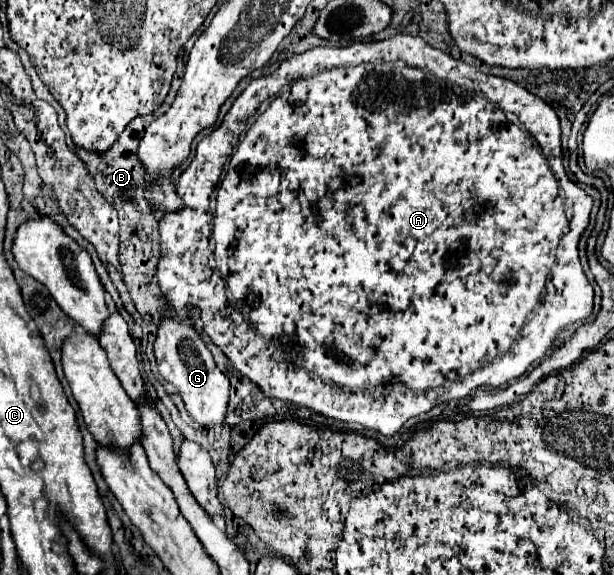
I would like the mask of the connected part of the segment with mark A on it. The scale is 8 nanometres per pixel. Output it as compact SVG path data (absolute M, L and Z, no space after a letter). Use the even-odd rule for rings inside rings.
M401 34L401 36L393 36L391 40L383 40L383 42L373 40L373 42L353 42L353 44L347 44L347 46L317 46L317 48L311 48L311 50L307 50L307 52L303 52L303 54L295 54L295 56L287 58L285 62L279 64L279 68L277 68L273 74L267 74L267 76L261 76L261 78L255 78L255 80L249 82L249 86L237 96L237 100L233 102L231 110L225 114L221 126L215 128L211 134L207 134L207 136L197 144L195 158L193 158L193 162L183 170L183 174L179 176L179 182L177 182L175 188L177 188L177 196L181 196L185 208L181 208L181 210L177 210L177 212L165 212L165 214L161 216L161 220L159 220L161 258L159 258L159 264L157 264L157 278L159 278L161 292L163 292L165 300L167 300L167 304L173 308L173 312L181 314L183 310L197 308L197 310L199 310L199 316L201 316L201 322L203 322L203 332L211 338L211 342L213 342L215 346L219 346L219 348L223 350L223 354L231 360L233 368L235 368L237 372L241 372L243 376L247 376L251 382L255 382L255 384L259 386L259 390L261 390L267 398L287 400L287 402L293 402L293 404L297 404L297 406L305 406L305 408L309 408L309 410L313 410L313 412L317 412L317 414L323 414L323 416L327 416L327 418L335 418L335 420L339 420L339 422L355 422L355 424L361 424L361 426L365 426L365 428L373 428L373 430L381 432L381 434L387 436L387 438L395 436L409 418L424 414L435 406L441 404L446 405L447 402L451 402L451 400L461 400L471 396L471 392L475 392L477 388L485 388L485 386L497 388L497 386L501 386L501 384L507 384L507 382L511 382L511 380L521 378L521 376L529 370L529 366L533 366L537 360L543 360L543 358L545 358L545 354L553 348L555 340L559 338L559 334L561 334L567 326L571 326L571 324L575 324L575 322L581 322L581 320L585 320L585 318L589 318L589 316L593 314L593 286L591 286L589 280L585 278L583 268L581 268L581 262L579 262L579 238L581 238L581 234L585 232L585 228L589 226L589 214L591 214L591 208L593 208L593 198L591 198L585 190L581 190L573 180L569 180L567 174L565 174L565 168L563 168L563 150L561 150L561 128L559 128L557 112L555 112L545 100L539 100L535 94L531 94L529 90L525 90L523 86L519 86L519 84L513 82L513 80L499 78L499 76L491 76L491 74L483 74L483 72L479 72L479 70L473 72L473 76L469 76L469 64L465 64L465 62L461 62L461 60L451 60L447 54L443 54L443 52L437 50L437 48L431 48L431 46L425 44L421 38L413 38L413 36ZM481 92L483 92L489 100L501 104L501 108L503 108L505 112L517 114L519 122L521 122L525 128L521 128L521 124L517 124L517 120L509 120L509 116L505 116L505 112L501 112L501 108L497 108L497 104L485 100L485 96L481 96ZM265 100L271 100L271 102L269 102L269 106L257 116L257 112L259 112L259 108L261 108L261 104L263 104ZM225 162L227 162L227 172L225 172L225 178L223 178L223 182L221 182L221 186L219 186L219 192L217 192L217 208L215 208L215 214L211 216L211 206L209 206L211 194L213 194L213 190L215 190L215 186L217 186L217 182L219 182L219 178L221 178L221 170L223 170ZM209 228L213 228L215 252L213 252L213 246L211 246L211 240L209 240ZM281 352L285 352L285 356L289 356L289 360L293 360L293 364L297 364L297 368L293 368ZM369 392L373 392L373 394L393 392L393 394L375 398L375 396L371 396Z

